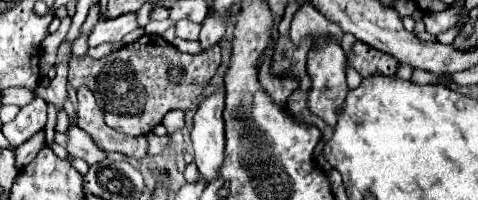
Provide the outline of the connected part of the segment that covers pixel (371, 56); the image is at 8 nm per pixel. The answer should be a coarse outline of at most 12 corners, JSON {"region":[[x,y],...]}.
{"region":[[363,42],[353,44],[347,64],[363,78],[393,76],[399,62]]}

